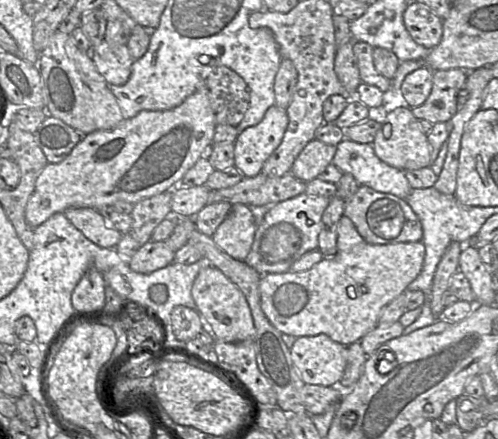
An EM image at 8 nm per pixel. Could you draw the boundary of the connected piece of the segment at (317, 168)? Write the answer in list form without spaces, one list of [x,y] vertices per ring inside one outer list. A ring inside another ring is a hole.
[[[316,138],[309,141],[295,159],[290,174],[305,183],[318,178],[332,163],[336,150],[337,146],[323,143]]]

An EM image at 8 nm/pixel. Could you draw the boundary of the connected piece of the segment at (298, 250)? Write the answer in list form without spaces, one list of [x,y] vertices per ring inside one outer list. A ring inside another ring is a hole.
[[[303,193],[270,207],[256,230],[251,250],[244,262],[261,276],[288,272],[292,264],[305,253],[318,249],[322,215],[329,202],[329,197]]]

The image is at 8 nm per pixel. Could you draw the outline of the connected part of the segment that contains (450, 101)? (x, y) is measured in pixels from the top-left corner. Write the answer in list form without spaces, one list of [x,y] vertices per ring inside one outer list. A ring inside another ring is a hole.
[[[461,68],[434,71],[431,93],[421,106],[411,109],[413,115],[432,124],[449,123],[457,111],[458,93],[464,87],[468,73]]]

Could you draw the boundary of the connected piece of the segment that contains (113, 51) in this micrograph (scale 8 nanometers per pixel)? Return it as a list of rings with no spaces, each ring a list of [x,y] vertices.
[[[103,40],[92,49],[91,58],[109,85],[124,85],[131,74],[134,59],[127,45],[110,45]]]

